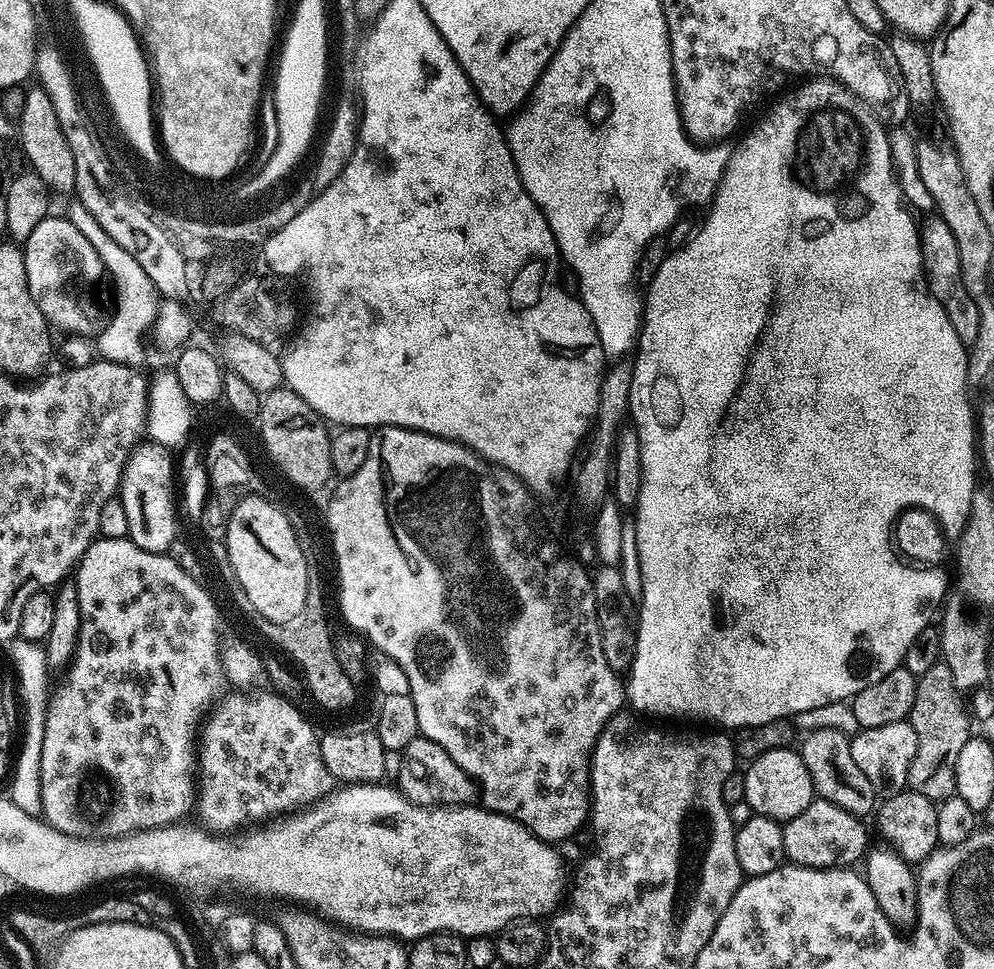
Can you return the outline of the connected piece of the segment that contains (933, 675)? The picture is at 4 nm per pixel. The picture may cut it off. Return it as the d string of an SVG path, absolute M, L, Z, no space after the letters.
M942 662L930 666L930 670L917 679L910 722L914 726L914 734L918 734L918 746L914 762L910 762L908 788L933 802L942 801L955 793L958 754L970 739L970 712L965 701L963 704L960 700L963 700L961 693L957 692L950 670Z

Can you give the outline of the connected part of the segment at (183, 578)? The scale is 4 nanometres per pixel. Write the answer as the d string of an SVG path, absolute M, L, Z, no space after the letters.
M97 538L93 540L90 547L86 550L86 554L80 559L79 564L77 564L74 569L74 583L78 590L78 606L80 607L80 641L76 644L76 655L72 657L70 667L67 669L67 672L69 671L68 681L66 681L64 686L57 692L53 700L51 697L50 703L46 708L48 717L43 717L42 720L44 725L44 737L42 738L42 754L40 755L40 790L42 796L40 810L43 819L54 831L66 834L77 840L95 840L97 842L131 836L136 832L148 832L152 828L165 828L168 824L175 824L183 821L185 817L187 817L184 815L186 815L191 808L193 811L194 805L198 800L197 785L195 783L192 785L192 766L194 770L194 744L192 748L192 739L194 739L195 736L197 739L198 725L205 719L204 711L211 706L212 699L215 698L216 692L223 690L224 680L226 681L224 663L221 660L220 624L216 621L216 616L218 617L216 601L213 600L212 593L202 590L202 586L198 586L198 582L194 582L194 578L190 578L190 574L186 574L186 570L182 570L182 566L178 566L178 562L173 560L171 555L163 552L147 552L146 550L142 550L142 546L138 546L133 540L127 538L121 540Z

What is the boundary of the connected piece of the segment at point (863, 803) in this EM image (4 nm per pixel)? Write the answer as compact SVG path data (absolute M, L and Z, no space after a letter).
M814 729L799 741L798 751L802 762L806 762L806 770L810 770L812 790L819 799L834 802L834 806L842 806L842 810L861 818L867 817L872 807L872 811L877 807L876 791L870 786L870 778L862 774L858 762L854 762L848 734L838 729Z

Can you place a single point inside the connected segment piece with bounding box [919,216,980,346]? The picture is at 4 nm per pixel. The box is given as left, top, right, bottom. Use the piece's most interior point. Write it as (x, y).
(941, 265)

